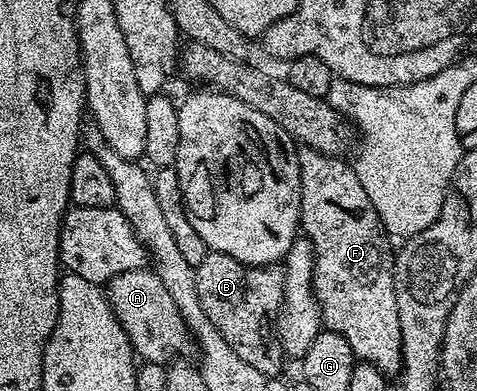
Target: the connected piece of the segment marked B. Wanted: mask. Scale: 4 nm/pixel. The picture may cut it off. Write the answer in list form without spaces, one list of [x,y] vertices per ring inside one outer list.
[[[209,252],[205,256],[205,260],[201,260],[201,264],[195,267],[195,279],[197,280],[197,296],[201,296],[201,308],[205,308],[205,316],[209,316],[209,320],[213,320],[213,324],[217,328],[217,332],[221,332],[225,344],[229,344],[229,348],[233,348],[233,352],[237,352],[237,356],[241,356],[241,360],[245,360],[245,364],[253,364],[260,368],[266,367],[268,365],[266,363],[267,330],[269,334],[273,326],[273,319],[283,305],[282,269],[246,266],[233,260],[233,256]]]

